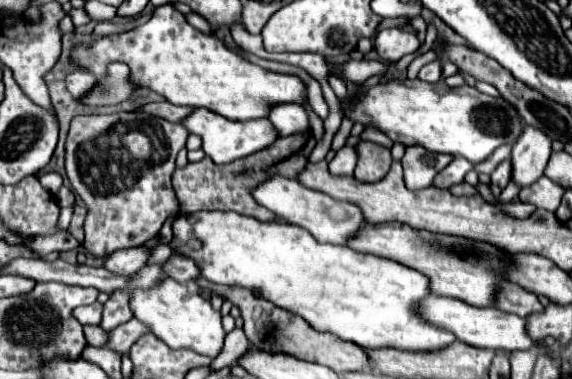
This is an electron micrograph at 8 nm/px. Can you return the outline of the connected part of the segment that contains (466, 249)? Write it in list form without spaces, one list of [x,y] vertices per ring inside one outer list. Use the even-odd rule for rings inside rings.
[[[366,223],[362,233],[358,233],[358,237],[350,237],[348,247],[362,253],[382,255],[386,259],[412,267],[430,279],[430,293],[454,297],[476,307],[492,305],[496,285],[506,281],[504,277],[500,277],[504,267],[508,267],[506,253],[502,249],[482,241],[418,231],[402,223],[382,223],[382,225]]]

